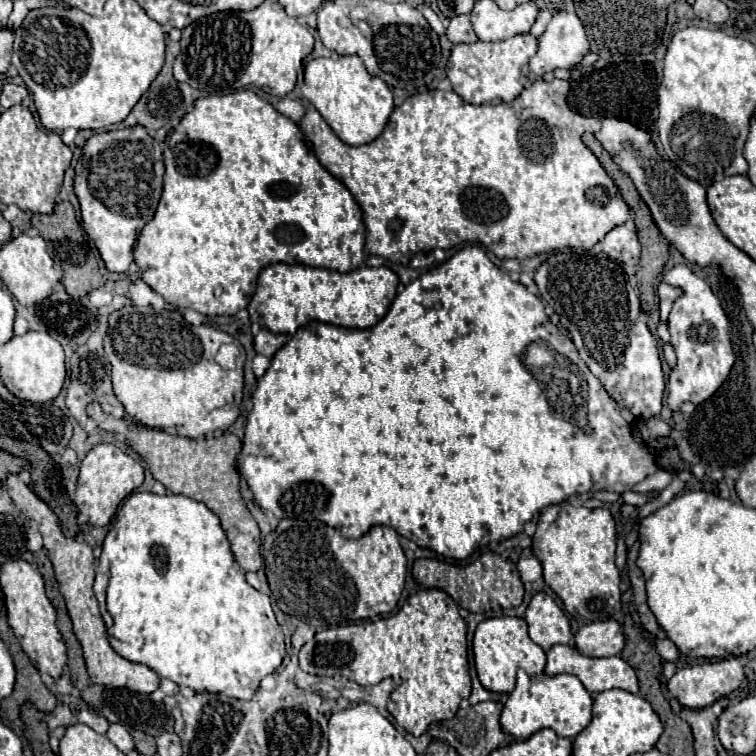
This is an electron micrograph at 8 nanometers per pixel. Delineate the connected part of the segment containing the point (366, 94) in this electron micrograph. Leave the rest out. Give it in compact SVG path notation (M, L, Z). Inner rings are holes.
M342 55L338 59L312 59L308 65L303 67L304 86L296 91L296 86L292 92L281 99L294 99L294 101L309 102L314 105L324 121L332 127L332 131L348 145L366 145L372 143L386 127L392 111L394 111L394 101L392 101L392 91L390 87L380 79L372 77L364 63L360 61L358 55Z

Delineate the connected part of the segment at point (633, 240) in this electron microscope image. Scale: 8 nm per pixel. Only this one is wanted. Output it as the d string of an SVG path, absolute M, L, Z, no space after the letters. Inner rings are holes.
M630 219L624 225L614 227L602 241L604 253L610 259L622 261L626 265L636 265L640 259L640 243L638 243L638 235L636 235L636 227L634 221Z

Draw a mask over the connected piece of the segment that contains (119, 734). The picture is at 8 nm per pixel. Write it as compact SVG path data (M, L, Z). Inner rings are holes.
M110 723L106 735L108 735L108 739L110 739L120 751L132 751L132 749L134 749L132 737L130 737L130 733L124 729L124 725L120 725L120 723Z

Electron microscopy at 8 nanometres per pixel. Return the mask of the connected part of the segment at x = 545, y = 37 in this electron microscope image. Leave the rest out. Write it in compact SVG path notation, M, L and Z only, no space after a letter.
M558 11L538 39L538 51L530 59L530 69L544 75L558 67L570 69L590 51L582 21L576 13Z

